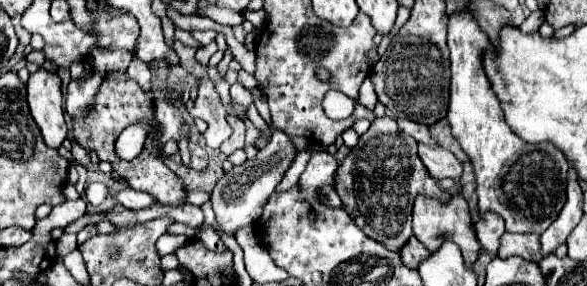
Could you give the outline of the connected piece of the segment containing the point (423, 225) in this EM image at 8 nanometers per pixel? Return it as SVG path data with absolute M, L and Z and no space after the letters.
M453 195L449 201L437 201L431 197L417 197L413 205L413 235L429 249L435 251L443 243L443 239L451 239L461 247L461 253L467 265L473 265L479 255L479 243L475 239L475 229L471 223L467 201L461 195Z

